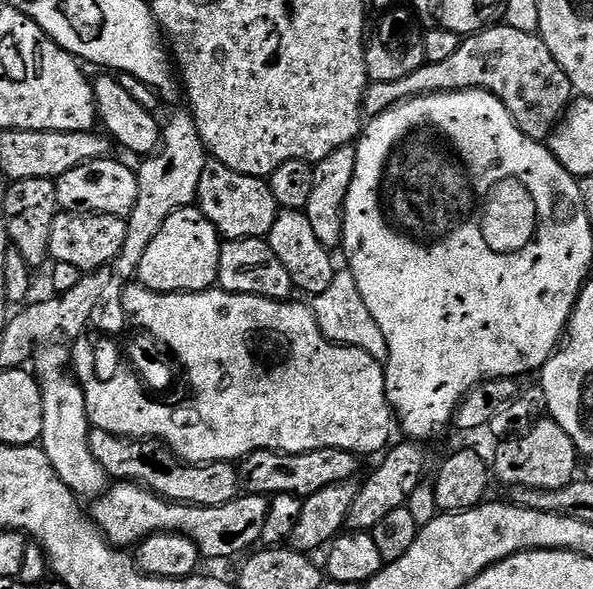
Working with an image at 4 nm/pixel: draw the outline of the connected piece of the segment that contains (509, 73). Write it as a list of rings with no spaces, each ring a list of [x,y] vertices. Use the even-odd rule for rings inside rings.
[[[504,24],[491,26],[468,35],[448,60],[426,62],[424,66],[415,68],[411,76],[403,76],[403,80],[370,82],[361,101],[362,115],[366,119],[374,118],[395,104],[406,102],[409,98],[422,98],[424,94],[485,90],[504,104],[526,136],[544,143],[575,97],[571,80],[567,72],[559,68],[555,56],[551,56],[540,36],[519,32],[519,28]]]

